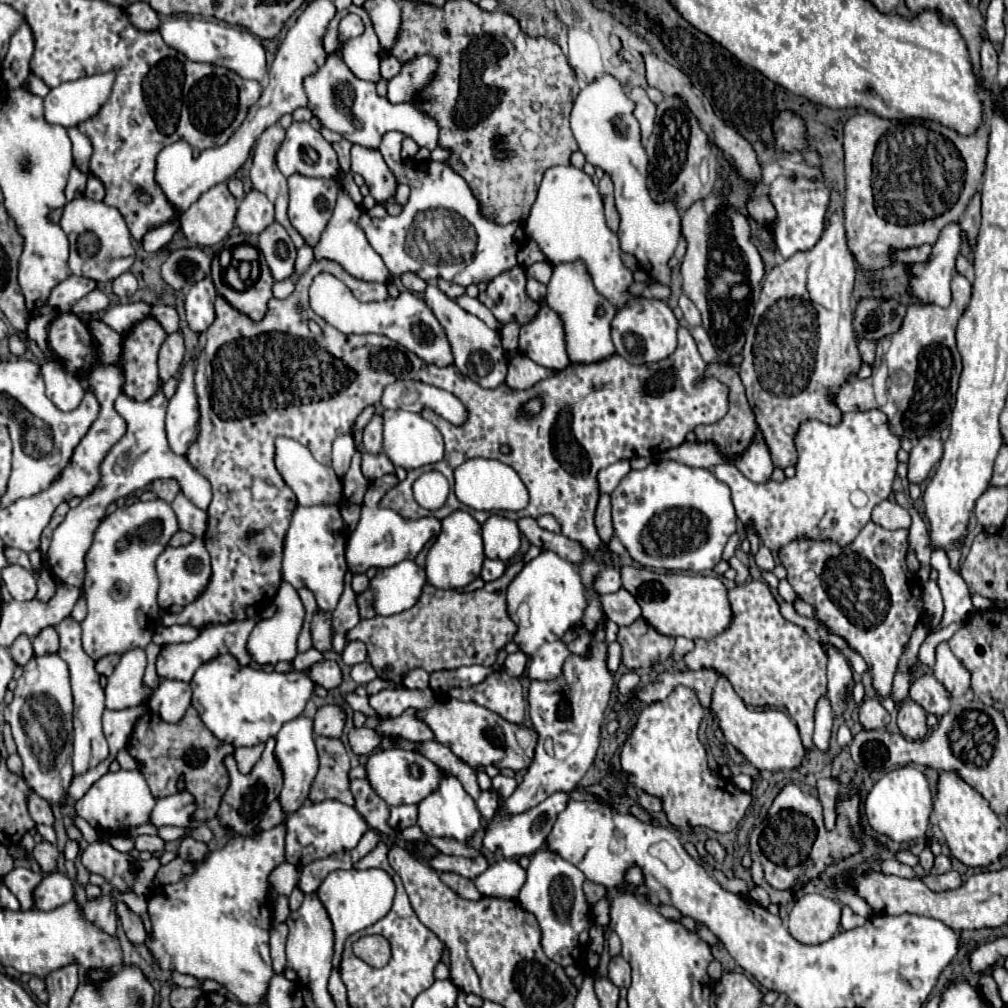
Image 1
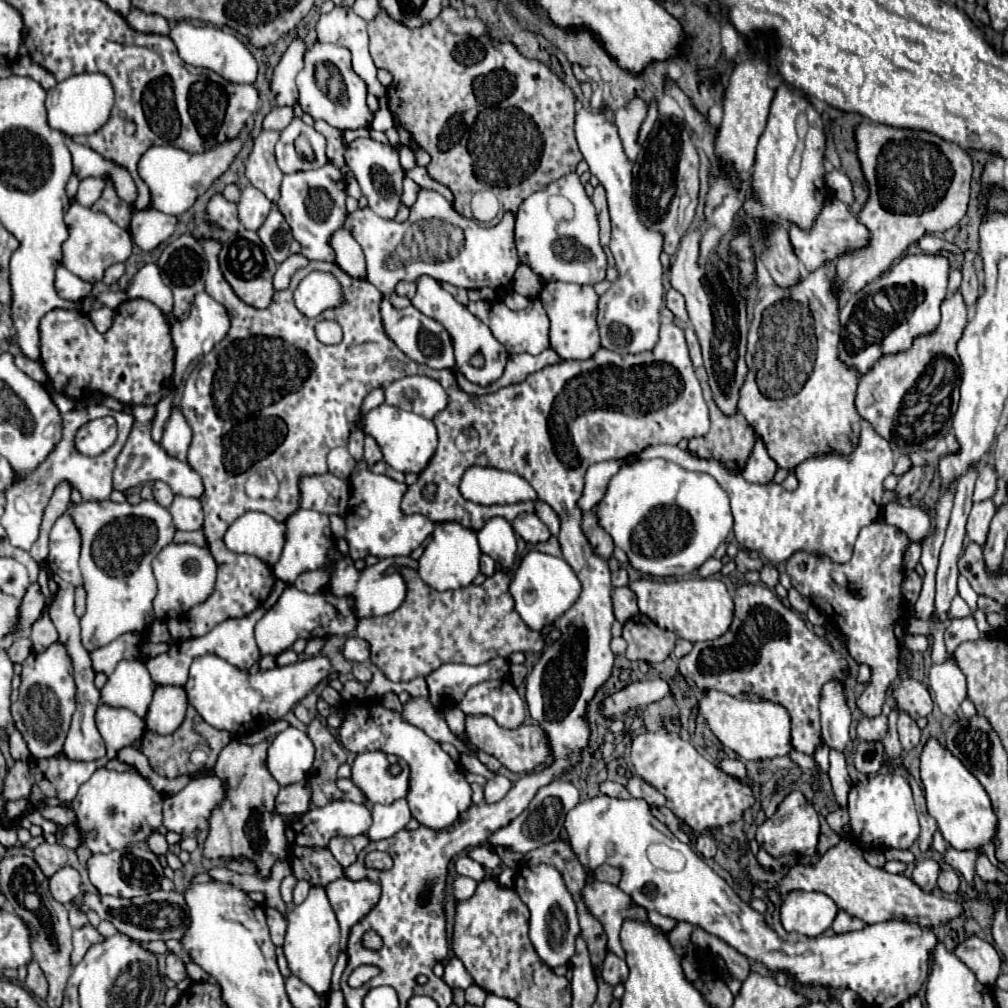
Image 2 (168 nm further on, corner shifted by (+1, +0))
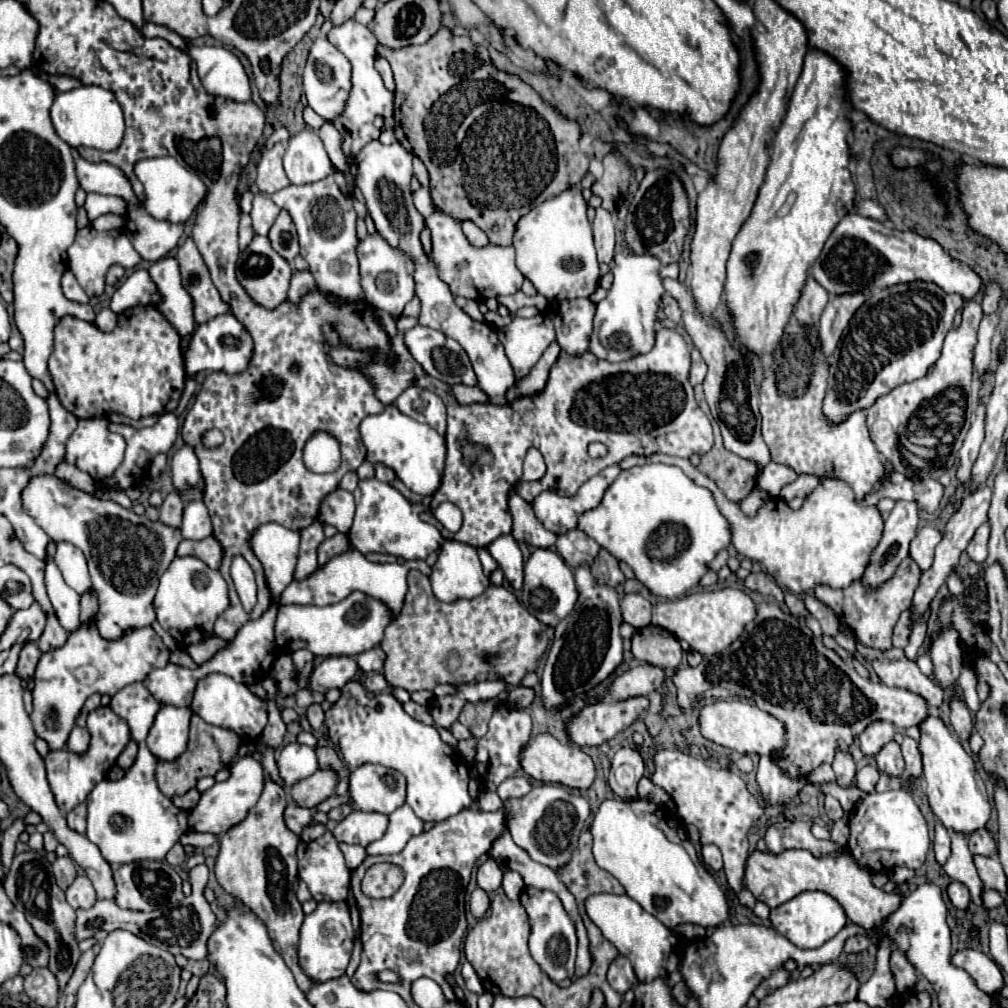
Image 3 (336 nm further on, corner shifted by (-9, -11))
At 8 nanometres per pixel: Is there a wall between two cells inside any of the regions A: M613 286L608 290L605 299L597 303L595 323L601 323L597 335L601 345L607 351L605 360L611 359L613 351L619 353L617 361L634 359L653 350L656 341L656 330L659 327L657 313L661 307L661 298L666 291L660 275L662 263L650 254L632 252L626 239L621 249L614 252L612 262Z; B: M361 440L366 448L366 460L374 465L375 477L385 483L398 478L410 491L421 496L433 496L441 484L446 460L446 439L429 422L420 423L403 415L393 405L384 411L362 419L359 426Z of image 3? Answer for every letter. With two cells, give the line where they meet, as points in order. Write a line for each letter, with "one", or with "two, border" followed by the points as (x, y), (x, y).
A: one
B: two, border (374, 465), (377, 462), (386, 464), (395, 473), (396, 477)

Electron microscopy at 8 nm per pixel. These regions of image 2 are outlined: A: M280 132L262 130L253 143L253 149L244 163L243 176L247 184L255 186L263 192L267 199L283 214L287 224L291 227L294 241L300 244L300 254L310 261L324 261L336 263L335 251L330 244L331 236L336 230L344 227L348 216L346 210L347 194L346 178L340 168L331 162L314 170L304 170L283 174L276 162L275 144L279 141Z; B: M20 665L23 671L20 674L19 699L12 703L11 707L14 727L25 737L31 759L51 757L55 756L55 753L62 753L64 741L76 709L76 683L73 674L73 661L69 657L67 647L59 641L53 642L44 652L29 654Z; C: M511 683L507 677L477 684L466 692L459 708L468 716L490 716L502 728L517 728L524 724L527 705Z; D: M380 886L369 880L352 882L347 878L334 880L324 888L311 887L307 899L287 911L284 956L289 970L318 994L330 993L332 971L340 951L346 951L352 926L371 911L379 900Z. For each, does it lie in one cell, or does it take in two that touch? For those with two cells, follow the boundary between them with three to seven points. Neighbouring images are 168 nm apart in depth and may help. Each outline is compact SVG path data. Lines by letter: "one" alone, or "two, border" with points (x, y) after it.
A: two, border (284, 174), (278, 187), (278, 197), (275, 203)
B: one
C: one
D: two, border (325, 889), (324, 891), (339, 927), (340, 950)

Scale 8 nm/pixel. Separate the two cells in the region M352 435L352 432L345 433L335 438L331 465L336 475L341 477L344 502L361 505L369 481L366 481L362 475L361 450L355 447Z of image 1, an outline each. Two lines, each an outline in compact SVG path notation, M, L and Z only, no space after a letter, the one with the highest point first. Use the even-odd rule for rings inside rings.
M351 433L341 434L335 438L331 452L331 465L336 475L343 477L350 469L352 457L354 457L357 447Z
M357 448L352 457L350 469L341 477L343 485L343 500L347 503L361 505L365 492L369 486L369 481L364 479L361 472L361 450Z

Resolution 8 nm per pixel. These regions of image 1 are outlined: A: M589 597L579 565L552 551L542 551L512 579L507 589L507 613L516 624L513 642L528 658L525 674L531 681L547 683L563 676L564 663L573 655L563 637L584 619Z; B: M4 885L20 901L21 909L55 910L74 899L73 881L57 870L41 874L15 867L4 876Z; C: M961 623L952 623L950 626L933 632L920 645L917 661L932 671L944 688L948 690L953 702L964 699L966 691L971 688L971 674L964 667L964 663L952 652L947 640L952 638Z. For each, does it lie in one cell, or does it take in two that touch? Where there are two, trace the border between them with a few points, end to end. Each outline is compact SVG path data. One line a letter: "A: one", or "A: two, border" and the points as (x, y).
A: one
B: two, border (43, 874), (41, 880), (32, 891), (33, 908)
C: two, border (946, 642), (942, 641), (935, 648), (932, 670)

